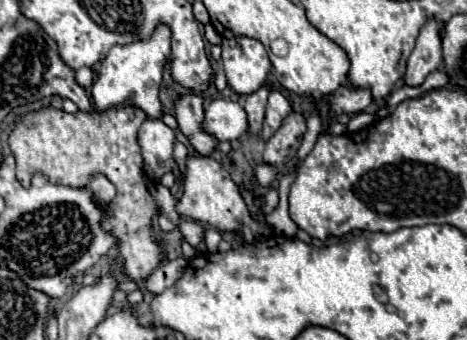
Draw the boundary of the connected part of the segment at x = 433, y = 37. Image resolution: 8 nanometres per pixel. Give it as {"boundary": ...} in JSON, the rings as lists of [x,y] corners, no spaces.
{"boundary":[[[430,17],[426,25],[420,29],[416,47],[408,59],[404,81],[408,85],[420,85],[428,73],[440,69],[442,65],[442,51],[440,51],[440,31],[442,21]]]}

